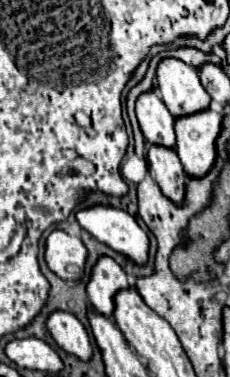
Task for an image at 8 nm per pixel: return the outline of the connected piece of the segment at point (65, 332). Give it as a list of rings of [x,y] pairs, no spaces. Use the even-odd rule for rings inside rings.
[[[52,311],[46,319],[46,329],[54,337],[58,347],[62,347],[66,353],[76,355],[82,361],[88,361],[92,357],[88,333],[72,313]]]

